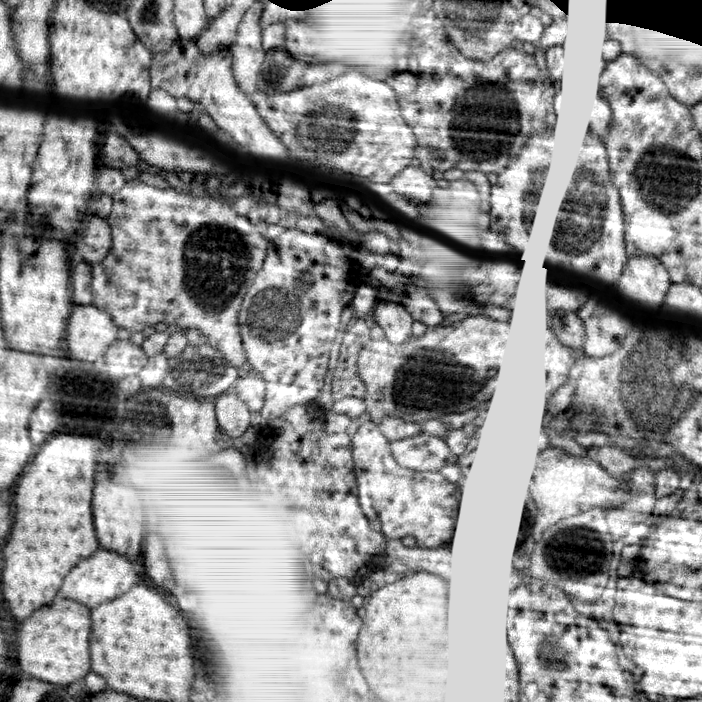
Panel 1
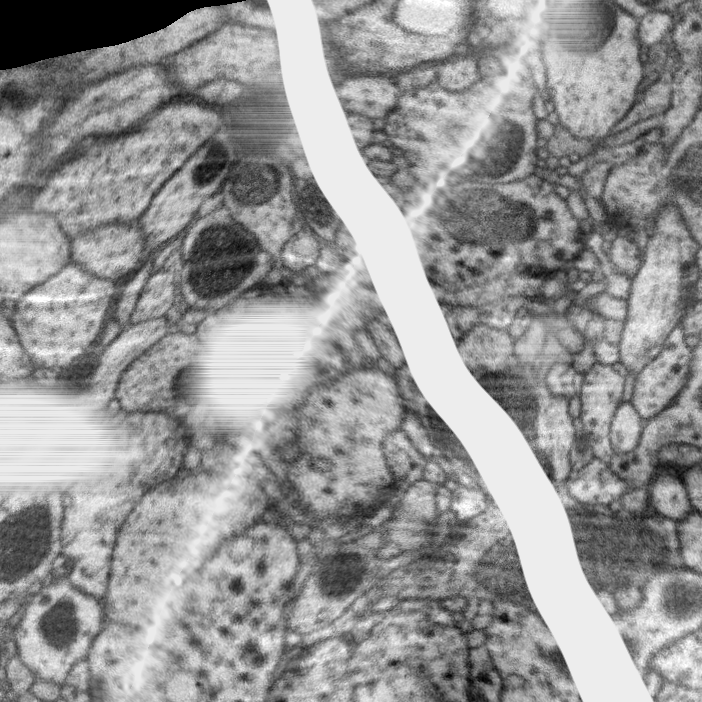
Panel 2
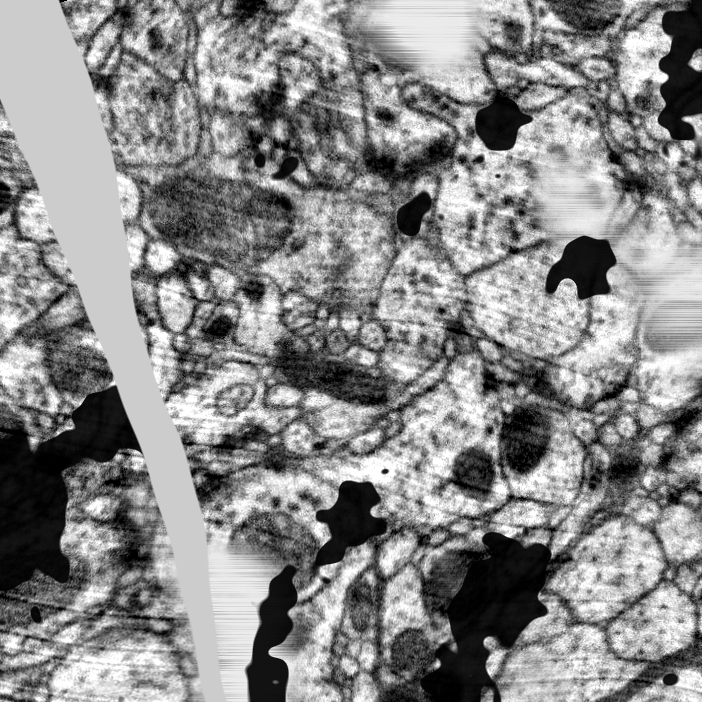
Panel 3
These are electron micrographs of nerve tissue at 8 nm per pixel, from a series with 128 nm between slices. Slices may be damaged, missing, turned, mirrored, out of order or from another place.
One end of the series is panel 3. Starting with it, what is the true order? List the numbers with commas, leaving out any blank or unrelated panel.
3, 2, 1

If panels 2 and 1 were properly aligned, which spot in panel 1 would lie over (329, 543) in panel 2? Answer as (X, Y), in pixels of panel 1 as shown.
(546, 547)

